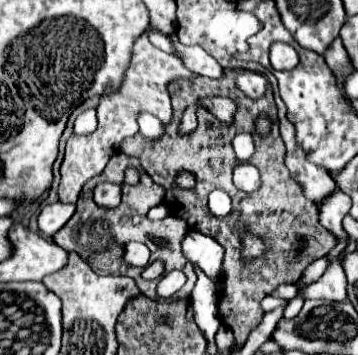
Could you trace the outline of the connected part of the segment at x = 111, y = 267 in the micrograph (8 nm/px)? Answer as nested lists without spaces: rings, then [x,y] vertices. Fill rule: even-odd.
[[[116,153],[110,163],[106,165],[106,169],[90,179],[82,193],[80,193],[80,199],[78,199],[78,209],[74,213],[74,217],[54,235],[54,241],[66,249],[66,251],[76,251],[82,259],[88,261],[88,265],[96,271],[96,273],[102,273],[102,275],[130,275],[132,277],[132,269],[126,265],[124,261],[124,249],[126,249],[126,243],[130,241],[142,241],[144,245],[148,245],[148,249],[152,251],[152,261],[162,261],[166,271],[170,269],[184,269],[184,275],[186,275],[186,285],[179,291],[179,296],[175,296],[177,299],[188,299],[190,293],[192,293],[192,287],[196,283],[196,273],[192,269],[192,263],[184,257],[182,253],[182,239],[184,235],[188,233],[188,225],[182,218],[175,218],[175,220],[157,220],[148,221],[148,211],[154,207],[154,205],[160,205],[164,201],[164,195],[166,195],[166,189],[162,189],[162,185],[156,185],[148,173],[142,171],[142,181],[138,185],[122,185],[122,203],[114,209],[106,209],[106,207],[98,207],[92,199],[92,191],[98,183],[104,183],[104,181],[112,181],[112,183],[122,183],[124,181],[124,169],[128,165],[134,165],[134,167],[140,167],[138,161],[134,157],[128,157],[124,153]],[[152,237],[166,237],[168,239],[168,247],[166,249],[160,249],[158,245],[154,245],[150,239]]]

